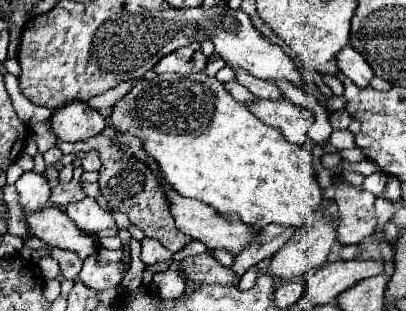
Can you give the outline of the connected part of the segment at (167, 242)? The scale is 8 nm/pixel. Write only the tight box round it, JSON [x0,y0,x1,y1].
[58,133,190,253]

